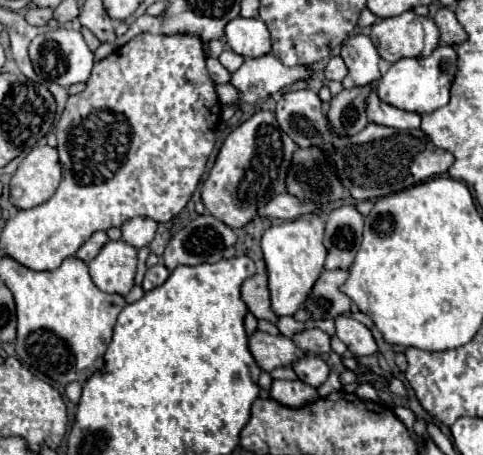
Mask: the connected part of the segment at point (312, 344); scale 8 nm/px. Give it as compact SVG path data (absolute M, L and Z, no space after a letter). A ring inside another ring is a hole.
M317 327L313 329L305 329L305 331L299 331L291 337L295 341L295 345L299 349L303 349L305 353L309 355L325 355L331 351L331 345L329 345L329 335Z

